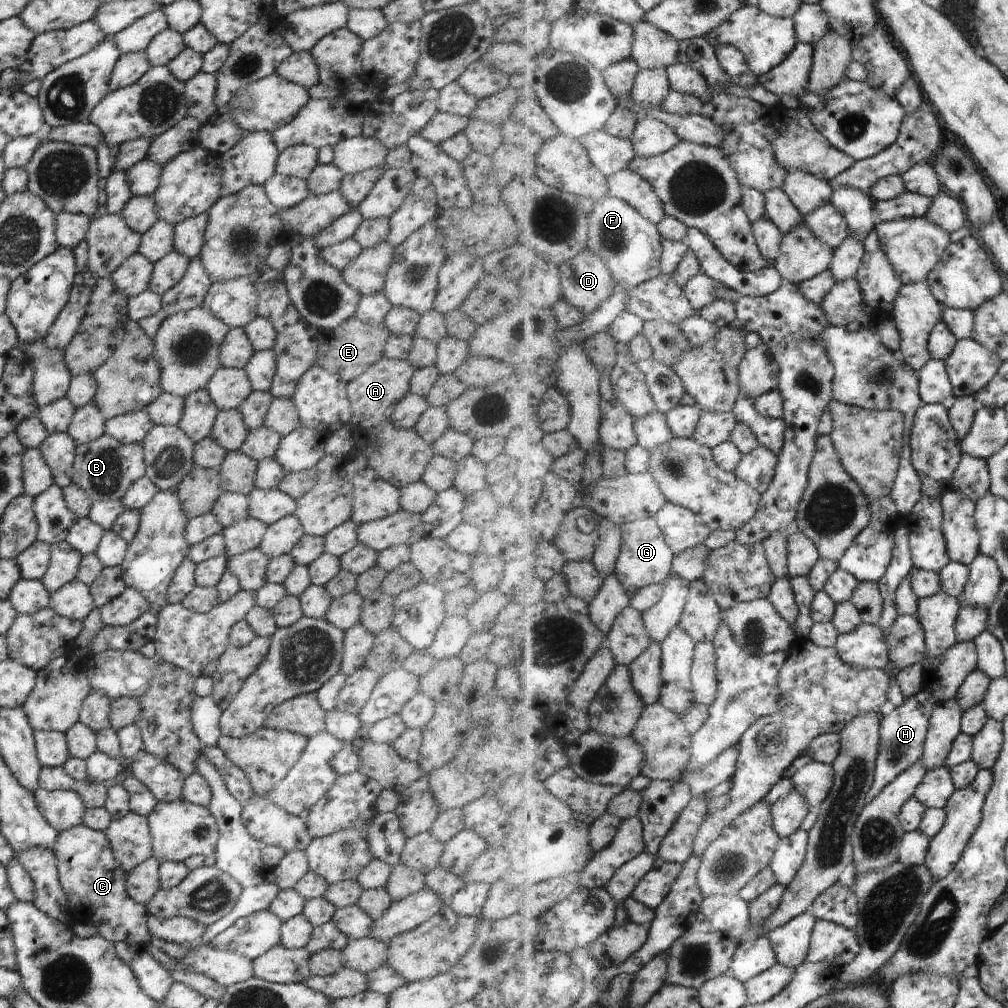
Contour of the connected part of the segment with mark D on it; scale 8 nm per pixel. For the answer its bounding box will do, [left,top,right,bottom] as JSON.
[560,248,618,316]

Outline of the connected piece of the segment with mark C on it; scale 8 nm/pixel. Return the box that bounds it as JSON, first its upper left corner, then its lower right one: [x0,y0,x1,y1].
[53,825,151,944]

